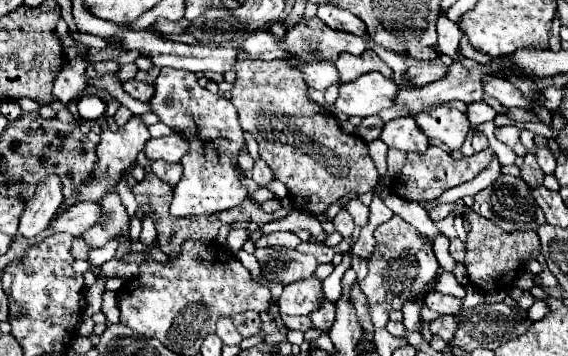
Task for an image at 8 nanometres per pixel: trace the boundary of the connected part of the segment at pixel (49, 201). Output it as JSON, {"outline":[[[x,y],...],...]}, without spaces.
{"outline":[[[47,176],[47,180],[43,180],[37,186],[33,198],[25,204],[25,212],[21,214],[17,236],[23,238],[39,236],[39,232],[45,230],[51,218],[55,216],[61,200],[63,200],[61,180],[57,176]]]}

